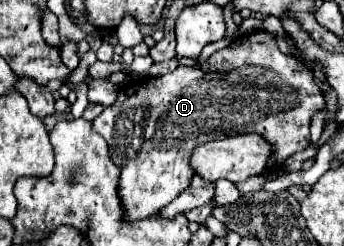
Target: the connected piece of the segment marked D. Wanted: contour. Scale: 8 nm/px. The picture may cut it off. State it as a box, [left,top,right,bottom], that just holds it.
[93,30,325,222]

